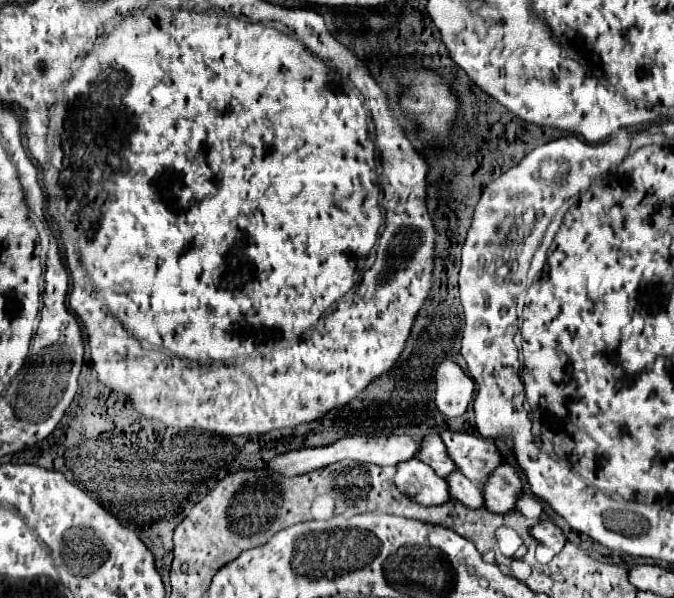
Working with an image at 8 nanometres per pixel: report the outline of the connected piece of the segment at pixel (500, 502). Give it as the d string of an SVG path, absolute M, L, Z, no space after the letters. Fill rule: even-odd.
M504 463L498 465L492 471L492 477L484 481L482 493L484 493L484 507L494 513L506 513L516 507L516 499L522 491L522 479L518 471Z

